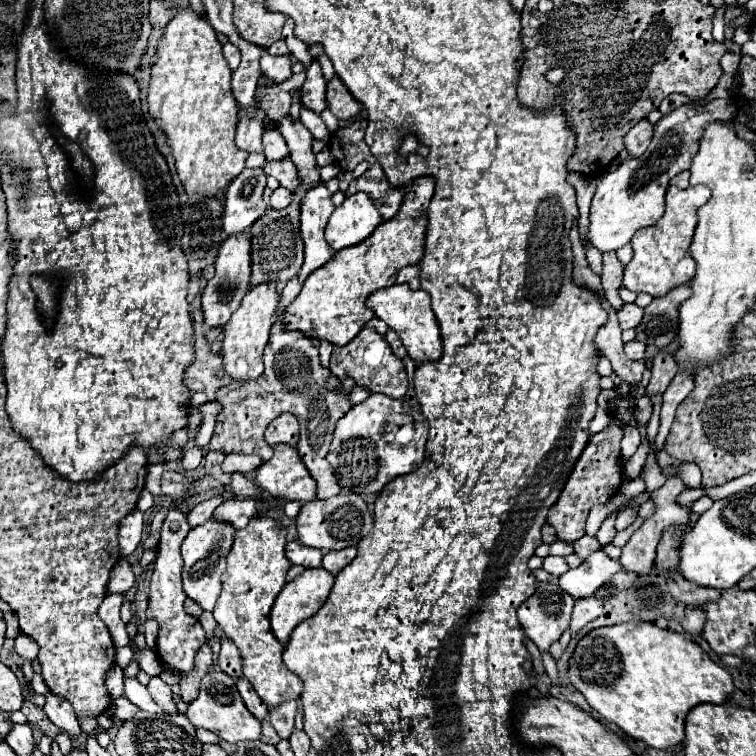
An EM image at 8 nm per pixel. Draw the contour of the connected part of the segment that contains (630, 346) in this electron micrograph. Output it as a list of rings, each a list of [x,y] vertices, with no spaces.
[[[637,340],[625,344],[625,354],[627,354],[629,360],[641,360],[643,352],[645,352],[645,346],[641,342],[637,342]]]

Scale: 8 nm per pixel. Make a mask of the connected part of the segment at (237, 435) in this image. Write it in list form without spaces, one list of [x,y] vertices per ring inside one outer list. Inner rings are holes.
[[[293,278],[281,294],[279,308],[275,312],[275,322],[271,326],[271,336],[263,354],[265,360],[265,372],[257,380],[239,380],[229,382],[227,386],[217,390],[217,402],[221,404],[221,412],[217,414],[217,424],[213,438],[209,442],[209,450],[221,450],[225,454],[237,452],[237,454],[257,454],[263,460],[269,460],[273,455],[273,448],[263,440],[263,432],[269,426],[275,416],[283,412],[291,412],[297,416],[301,424],[301,440],[299,440],[299,454],[305,462],[307,470],[317,482],[317,498],[331,498],[339,494],[339,484],[335,480],[333,468],[325,460],[325,454],[329,452],[331,434],[335,428],[335,422],[351,410],[349,392],[355,388],[351,380],[341,380],[337,390],[329,390],[325,384],[331,376],[331,370],[325,368],[319,360],[317,340],[303,336],[303,332],[295,332],[285,328],[283,316],[285,308],[295,300],[299,294],[301,284],[297,278]]]

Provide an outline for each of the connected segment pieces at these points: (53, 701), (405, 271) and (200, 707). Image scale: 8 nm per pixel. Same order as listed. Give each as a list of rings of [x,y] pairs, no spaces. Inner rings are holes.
[[[47,692],[45,698],[47,698],[47,702],[45,702],[43,710],[49,716],[49,720],[55,726],[59,726],[61,730],[65,730],[69,736],[79,736],[81,728],[79,728],[77,716],[75,716],[73,706],[69,704],[69,700],[65,700],[61,696],[55,696],[53,692]]]
[[[407,266],[401,268],[397,274],[397,282],[399,284],[409,284],[413,290],[419,288],[419,266]]]
[[[209,672],[205,674],[205,678],[201,680],[201,690],[199,696],[187,704],[185,716],[189,718],[189,722],[195,728],[205,728],[215,732],[221,740],[237,744],[241,740],[259,740],[261,736],[261,722],[255,720],[255,716],[251,716],[251,712],[247,710],[247,706],[243,704],[237,688],[235,688],[235,680],[231,676],[227,676],[225,672]]]

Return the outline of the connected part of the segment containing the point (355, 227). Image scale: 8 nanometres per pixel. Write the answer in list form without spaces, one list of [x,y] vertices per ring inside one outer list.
[[[357,192],[335,208],[325,228],[325,240],[333,250],[343,250],[363,242],[381,222],[383,218],[369,196]]]

